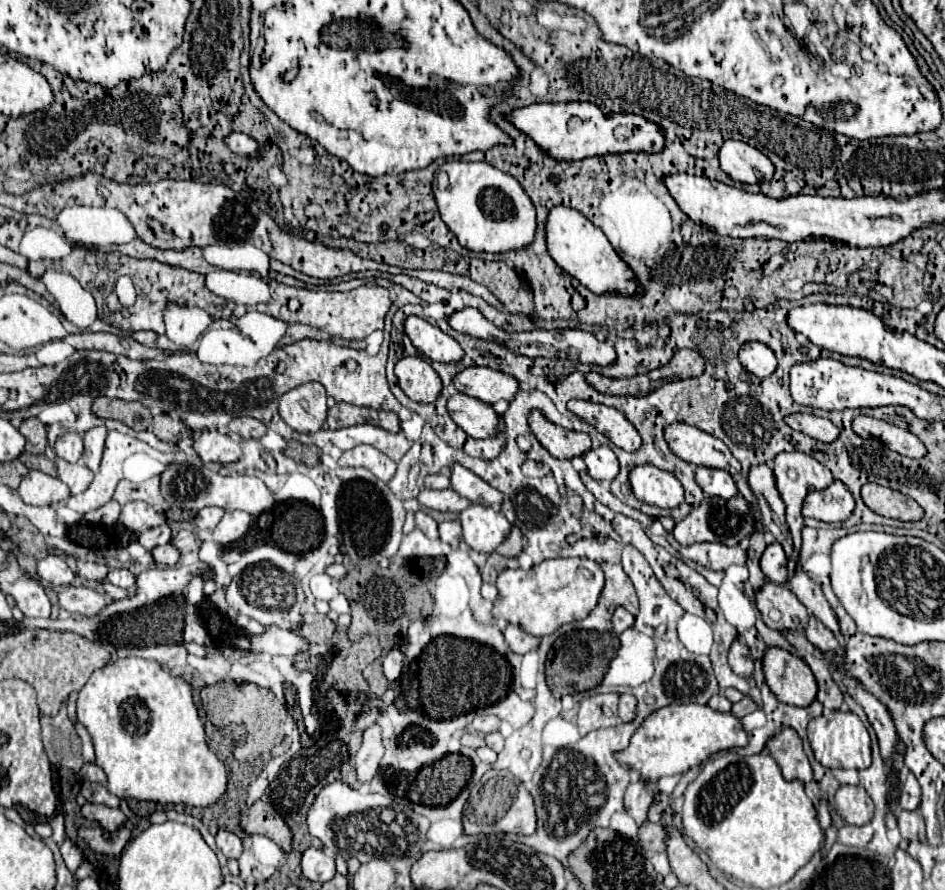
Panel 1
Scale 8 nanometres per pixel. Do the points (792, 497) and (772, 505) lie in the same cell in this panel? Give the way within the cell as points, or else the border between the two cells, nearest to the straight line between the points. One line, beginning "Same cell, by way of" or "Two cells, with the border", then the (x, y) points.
Two cells, with the border (771, 465), (774, 484), (776, 484), (783, 503), (785, 503), (786, 522), (793, 538), (794, 553), (792, 558), (789, 559)

